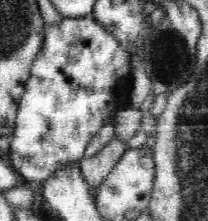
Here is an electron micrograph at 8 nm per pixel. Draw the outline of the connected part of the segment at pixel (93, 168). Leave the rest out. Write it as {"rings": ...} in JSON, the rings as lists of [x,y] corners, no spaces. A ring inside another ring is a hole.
{"rings":[[[114,137],[100,152],[80,162],[80,169],[84,179],[88,181],[88,189],[92,189],[106,178],[106,175],[118,164],[123,152],[127,149],[126,143]]]}

